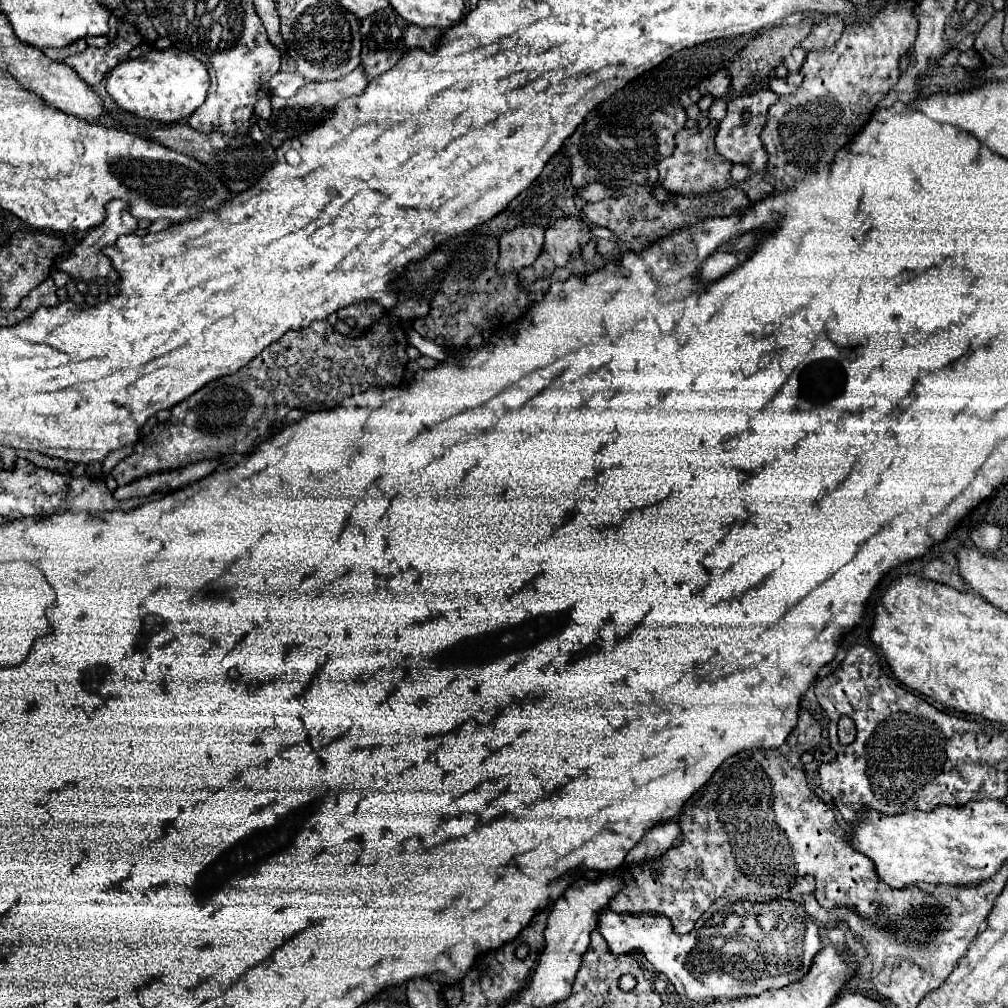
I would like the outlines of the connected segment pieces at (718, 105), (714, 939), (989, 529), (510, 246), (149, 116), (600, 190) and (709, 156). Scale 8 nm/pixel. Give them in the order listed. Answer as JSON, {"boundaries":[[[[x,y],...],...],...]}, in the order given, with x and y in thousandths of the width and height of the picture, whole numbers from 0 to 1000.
{"boundaries":[[[[714,97],[708,99],[702,115],[704,115],[704,119],[716,119],[720,115],[720,99],[714,99]]],[[[768,885],[768,889],[754,889],[754,897],[752,897],[752,899],[750,899],[748,893],[744,893],[744,891],[742,891],[740,897],[738,897],[736,893],[728,893],[728,891],[710,893],[710,897],[712,897],[712,895],[714,895],[714,897],[720,897],[720,903],[710,903],[710,901],[708,901],[708,903],[700,903],[698,909],[694,909],[694,913],[690,915],[690,919],[687,921],[687,925],[677,927],[677,929],[669,925],[667,915],[665,915],[661,909],[627,909],[627,907],[611,907],[611,905],[607,905],[607,903],[599,903],[599,905],[595,907],[593,925],[595,925],[595,927],[599,929],[599,933],[603,935],[605,944],[611,946],[611,948],[623,946],[623,944],[627,944],[627,942],[637,942],[639,948],[641,948],[641,952],[643,952],[653,964],[661,966],[661,970],[669,976],[669,980],[671,980],[673,986],[677,986],[677,988],[681,988],[681,990],[685,990],[685,992],[692,992],[692,994],[696,994],[696,992],[716,992],[716,990],[720,990],[720,992],[730,992],[730,990],[752,988],[752,986],[756,986],[758,982],[764,982],[764,980],[778,980],[780,976],[788,976],[790,972],[796,972],[796,968],[798,968],[798,966],[802,964],[802,960],[806,958],[808,948],[815,942],[815,937],[813,937],[813,921],[812,921],[812,917],[802,909],[802,905],[794,899],[794,895],[786,893],[784,885]]],[[[970,520],[964,526],[964,538],[976,548],[986,550],[992,544],[992,536],[994,536],[994,526],[986,520]]],[[[516,222],[496,234],[496,258],[494,268],[506,270],[526,264],[540,244],[540,226],[528,222]]],[[[177,48],[151,50],[139,58],[125,60],[115,65],[105,77],[105,89],[117,107],[137,117],[159,121],[175,121],[181,117],[188,117],[190,111],[198,107],[204,99],[206,85],[208,77],[204,65],[190,54]]],[[[587,181],[587,183],[571,188],[571,194],[575,194],[575,196],[581,198],[581,200],[593,200],[593,198],[597,198],[597,196],[603,196],[605,192],[607,192],[607,190],[605,190],[599,183],[595,183],[595,181]]],[[[704,121],[700,127],[677,127],[671,133],[671,147],[665,157],[659,157],[653,163],[653,183],[663,187],[663,190],[673,192],[673,194],[688,194],[688,192],[698,192],[706,187],[724,187],[726,185],[726,161],[718,159],[710,151],[708,145],[708,135],[712,129],[712,121]]]]}

